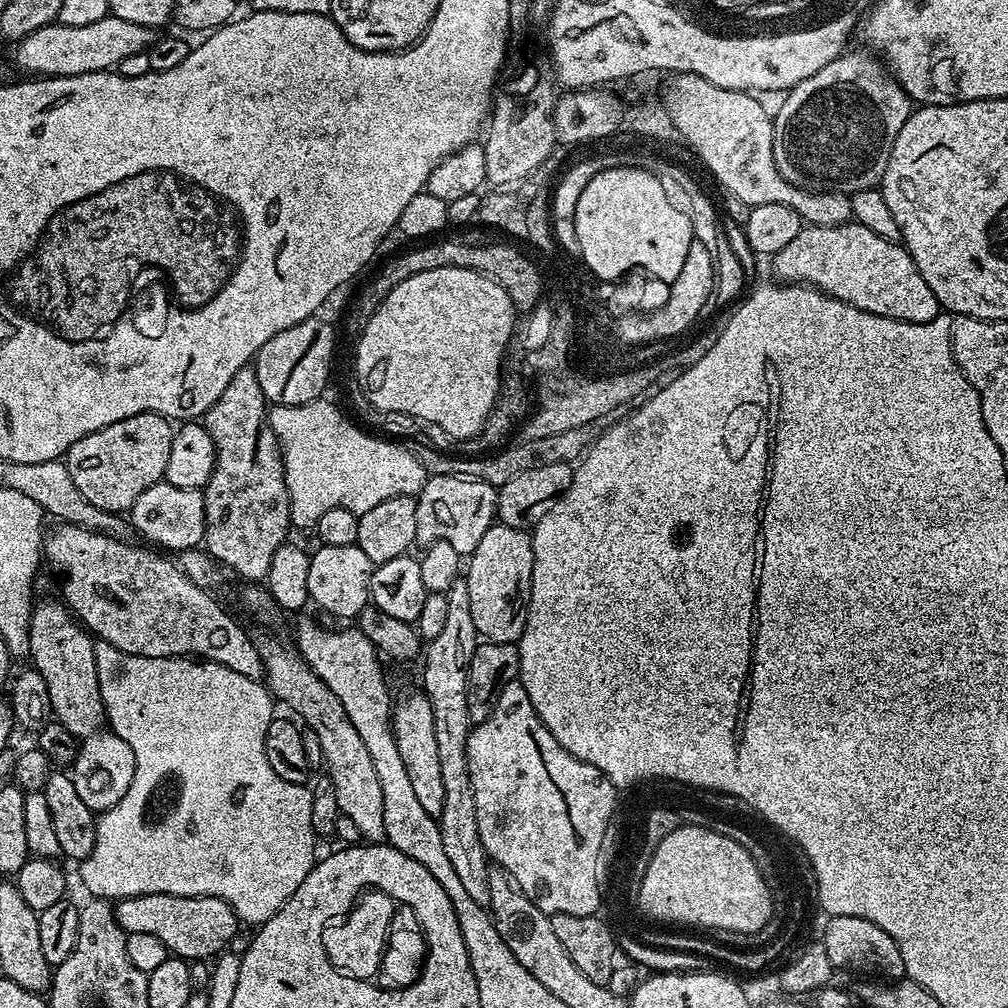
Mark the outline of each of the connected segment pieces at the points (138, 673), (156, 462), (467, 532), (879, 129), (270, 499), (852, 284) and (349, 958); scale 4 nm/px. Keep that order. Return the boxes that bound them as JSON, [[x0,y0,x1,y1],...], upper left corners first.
[[79,639,318,926],[66,412,173,513],[415,475,499,556],[773,51,914,192],[202,367,293,581],[771,222,942,324],[320,882,426,984]]

